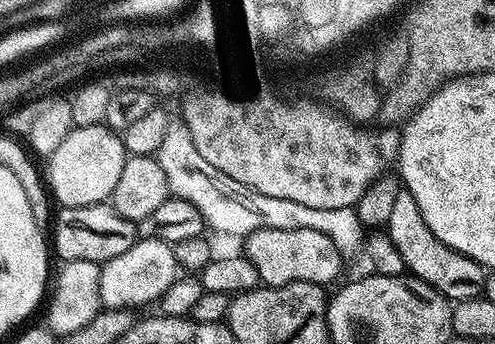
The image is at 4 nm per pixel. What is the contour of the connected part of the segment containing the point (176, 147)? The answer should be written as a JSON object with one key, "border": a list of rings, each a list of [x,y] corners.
{"border":[[[178,120],[169,122],[161,129],[157,160],[161,163],[161,171],[165,171],[165,179],[172,194],[193,203],[193,207],[201,211],[203,224],[208,230],[216,229],[227,237],[246,239],[253,231],[265,227],[309,227],[313,231],[321,231],[321,235],[329,235],[329,239],[333,239],[333,247],[337,247],[337,251],[344,259],[350,259],[354,253],[358,254],[362,250],[365,230],[354,208],[304,207],[302,203],[293,203],[290,199],[273,199],[269,195],[255,193],[241,183],[229,179],[229,175],[217,171],[217,167],[205,163],[205,159],[201,159],[201,151],[193,147],[189,131]]]}

